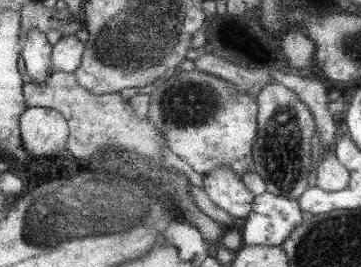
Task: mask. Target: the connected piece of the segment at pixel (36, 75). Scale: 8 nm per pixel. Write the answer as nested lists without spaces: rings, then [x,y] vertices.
[[[31,28],[24,38],[25,47],[21,50],[21,57],[26,65],[26,72],[31,76],[31,82],[45,84],[49,75],[54,71],[52,63],[53,45],[45,33]]]

